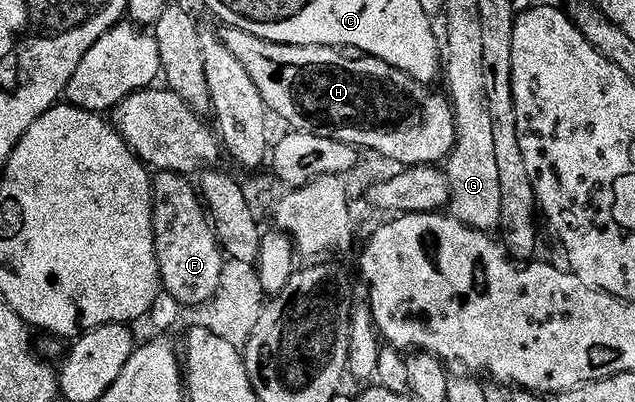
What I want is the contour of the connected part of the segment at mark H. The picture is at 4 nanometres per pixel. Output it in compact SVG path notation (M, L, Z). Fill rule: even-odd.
M223 26L221 37L225 48L229 48L229 52L233 52L233 56L237 56L237 60L241 60L241 65L245 68L245 72L249 72L249 76L253 76L253 84L257 84L257 92L261 92L268 111L274 117L276 114L277 117L284 118L291 125L288 127L295 130L318 132L318 134L325 136L329 140L341 140L345 144L362 148L364 151L381 153L385 157L391 157L393 161L407 168L442 163L455 146L455 116L450 101L443 94L443 98L439 94L434 94L431 91L432 87L430 85L413 80L405 72L401 72L397 68L385 64L379 58L352 56L350 53L344 52L342 49L334 46L294 46L293 44L281 44L280 42L261 40L261 36L253 36L253 32L245 32L236 26Z

